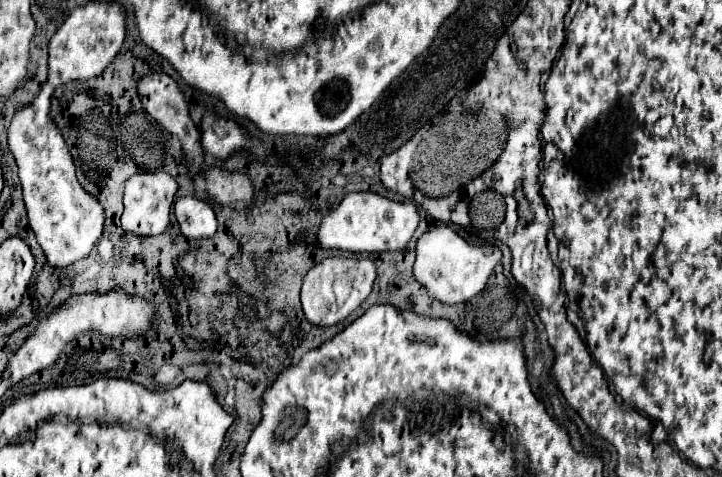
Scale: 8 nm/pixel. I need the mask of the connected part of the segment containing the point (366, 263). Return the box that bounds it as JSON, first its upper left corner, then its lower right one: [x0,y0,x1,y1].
[302,257,376,327]

